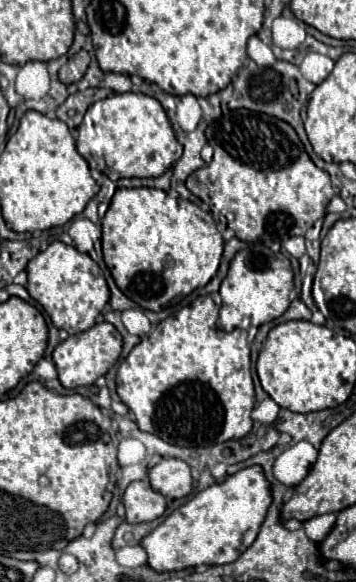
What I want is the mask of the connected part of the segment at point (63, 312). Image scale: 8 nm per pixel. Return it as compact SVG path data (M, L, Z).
M60 240L52 242L44 252L32 258L26 266L26 274L26 290L30 296L48 312L52 324L68 334L90 330L96 322L96 316L110 300L110 290L98 264L88 254L82 254L74 246L68 246Z

